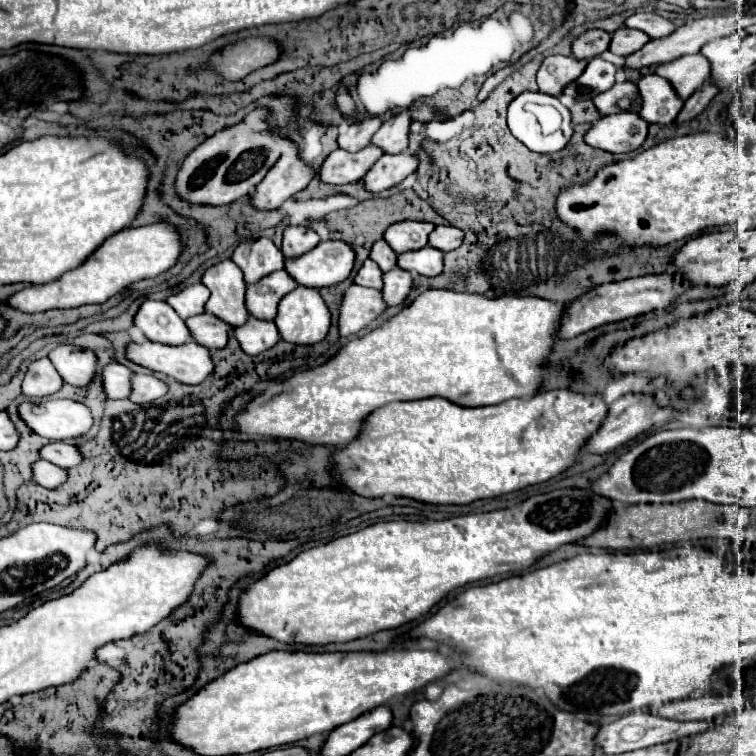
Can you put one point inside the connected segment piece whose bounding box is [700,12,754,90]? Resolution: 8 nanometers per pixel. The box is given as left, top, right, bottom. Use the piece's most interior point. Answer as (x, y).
(723, 53)

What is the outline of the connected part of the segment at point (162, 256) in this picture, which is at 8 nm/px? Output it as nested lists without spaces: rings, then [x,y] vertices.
[[[160,222],[142,228],[126,228],[106,238],[106,242],[102,242],[80,266],[68,270],[58,280],[40,286],[26,286],[10,296],[6,302],[8,306],[26,314],[46,312],[54,308],[76,308],[82,304],[100,304],[118,294],[122,288],[144,278],[154,278],[172,268],[178,260],[180,250],[180,234],[170,224]]]

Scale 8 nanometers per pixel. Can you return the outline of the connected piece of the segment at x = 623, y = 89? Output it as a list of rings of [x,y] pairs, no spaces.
[[[620,80],[610,90],[598,94],[594,98],[594,106],[600,110],[602,116],[616,114],[616,112],[640,112],[642,108],[642,96],[638,92],[636,82],[632,80]]]

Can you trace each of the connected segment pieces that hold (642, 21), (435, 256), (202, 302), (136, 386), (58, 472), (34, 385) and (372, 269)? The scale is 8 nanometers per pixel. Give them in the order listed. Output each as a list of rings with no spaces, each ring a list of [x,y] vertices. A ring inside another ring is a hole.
[[[636,12],[624,20],[624,26],[638,28],[638,30],[646,32],[650,38],[664,38],[664,36],[672,34],[672,30],[676,30],[676,26],[670,20],[666,20],[654,12]]]
[[[424,246],[424,250],[420,248],[416,252],[398,254],[396,262],[402,270],[416,272],[422,276],[438,276],[442,270],[442,256],[444,256],[444,252],[430,248],[430,246]]]
[[[192,284],[192,286],[186,286],[182,292],[168,296],[166,302],[178,312],[182,320],[186,320],[190,316],[204,312],[208,298],[210,298],[210,290],[204,284]]]
[[[132,374],[132,392],[128,396],[128,400],[136,402],[136,404],[144,404],[144,402],[152,402],[160,396],[166,394],[168,386],[164,382],[160,382],[154,376],[146,376],[146,374]]]
[[[36,460],[32,464],[32,480],[44,488],[56,488],[60,482],[64,482],[66,478],[66,470],[52,466],[44,460]]]
[[[40,358],[28,366],[28,372],[22,382],[22,394],[42,398],[58,392],[62,384],[64,380],[60,378],[60,374],[56,374],[52,362],[48,362],[48,358]]]
[[[370,258],[364,260],[362,266],[360,266],[360,270],[358,270],[356,276],[354,276],[354,284],[380,290],[380,286],[382,286],[382,272],[380,272],[380,268],[376,266],[376,262],[372,262]]]

